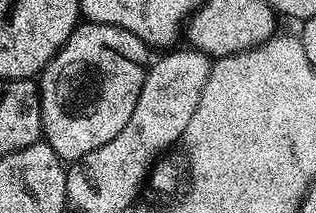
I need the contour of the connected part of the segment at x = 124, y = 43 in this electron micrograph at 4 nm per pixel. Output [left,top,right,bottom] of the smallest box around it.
[39,23,151,162]

